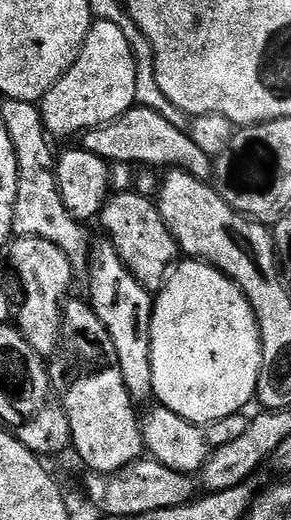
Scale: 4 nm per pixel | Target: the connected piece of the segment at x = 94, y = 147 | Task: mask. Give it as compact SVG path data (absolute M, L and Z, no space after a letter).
M132 107L116 120L84 132L82 139L84 139L82 140L82 147L90 150L90 154L98 154L98 158L109 161L113 165L140 164L136 166L147 166L152 170L179 170L189 172L199 180L208 180L212 174L213 157L207 156L202 150L198 150L198 146L195 145L191 135L185 129L170 126L170 122L166 122L166 118L162 118L162 114L158 114L149 108Z

